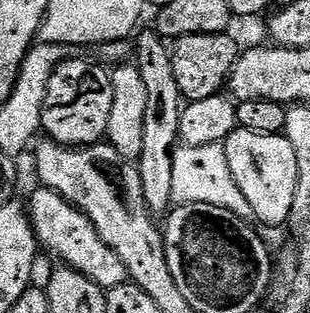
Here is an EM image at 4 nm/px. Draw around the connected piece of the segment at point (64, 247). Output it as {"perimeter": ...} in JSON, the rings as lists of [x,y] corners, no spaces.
{"perimeter":[[[40,185],[39,190],[31,194],[31,202],[26,203],[27,212],[31,215],[31,226],[35,230],[35,239],[39,241],[44,251],[48,250],[64,265],[84,274],[93,284],[97,284],[105,292],[124,285],[128,281],[127,268],[121,256],[101,240],[91,221],[83,211],[76,208],[72,202],[66,202],[57,192],[48,186]]]}

